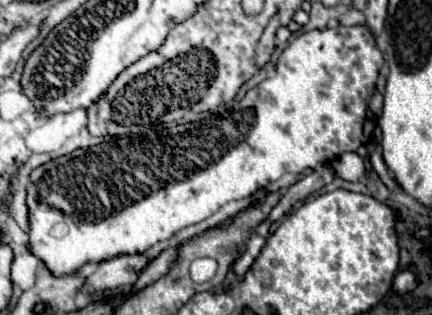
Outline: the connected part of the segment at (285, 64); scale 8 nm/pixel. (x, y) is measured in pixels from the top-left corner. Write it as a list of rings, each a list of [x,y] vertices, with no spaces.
[[[339,25],[325,31],[301,33],[281,53],[277,75],[249,89],[225,115],[175,125],[163,129],[159,135],[115,137],[39,165],[31,171],[27,185],[29,251],[45,263],[51,275],[71,275],[85,263],[143,253],[177,231],[205,221],[225,203],[253,195],[285,173],[303,173],[305,169],[335,161],[345,151],[357,151],[357,147],[371,139],[373,115],[369,101],[375,93],[381,65],[383,55],[365,25]]]

